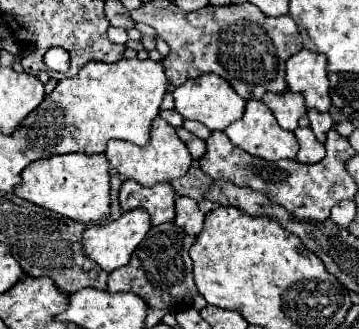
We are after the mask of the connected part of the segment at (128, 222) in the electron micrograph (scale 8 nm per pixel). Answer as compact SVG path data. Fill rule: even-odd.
M136 207L132 211L122 213L120 219L108 223L108 225L92 225L92 227L88 227L84 231L84 249L86 249L86 255L92 261L100 263L100 267L104 267L104 271L112 273L114 269L128 265L130 255L134 253L134 249L138 247L138 243L146 237L148 229L150 229L150 215L142 207Z

